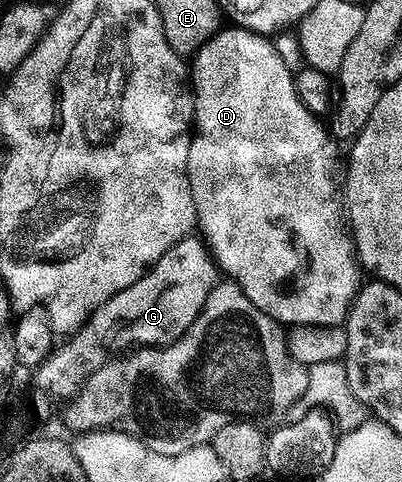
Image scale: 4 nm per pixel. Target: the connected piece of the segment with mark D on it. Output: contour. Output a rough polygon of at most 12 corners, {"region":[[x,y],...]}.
{"region":[[270,37],[193,55],[187,175],[212,259],[270,318],[361,285],[340,143]]}

